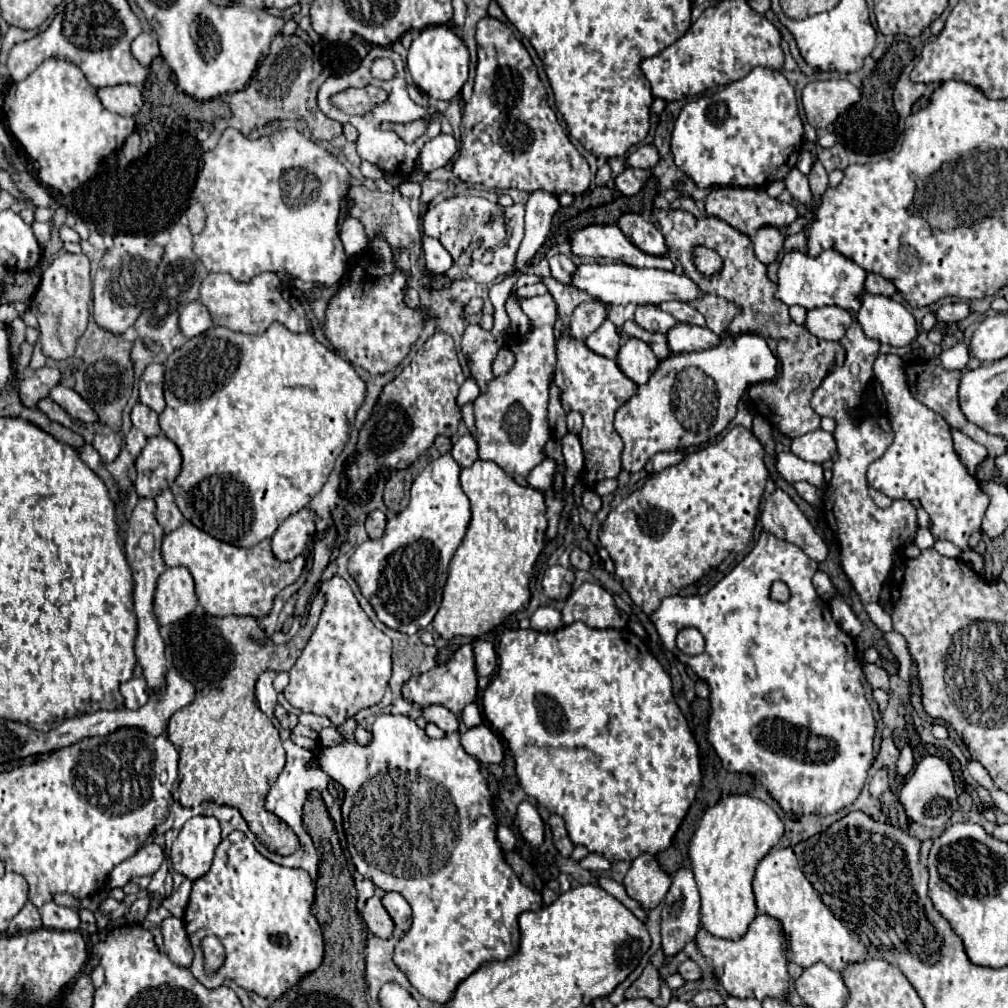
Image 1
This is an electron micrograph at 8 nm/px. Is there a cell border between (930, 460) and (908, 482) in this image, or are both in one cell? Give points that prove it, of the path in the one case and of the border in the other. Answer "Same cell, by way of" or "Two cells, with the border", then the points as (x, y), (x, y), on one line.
Same cell, by way of (920, 456)

